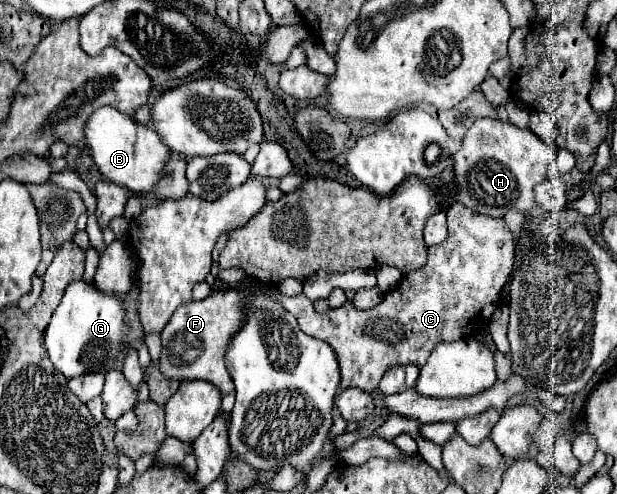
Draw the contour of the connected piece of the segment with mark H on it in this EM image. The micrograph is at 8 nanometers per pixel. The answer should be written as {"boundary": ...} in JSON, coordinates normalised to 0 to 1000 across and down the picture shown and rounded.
{"boundary":[[[773,241],[750,281],[750,298],[734,314],[737,354],[741,354],[741,391],[744,407],[767,423],[770,431],[793,439],[818,439],[825,423],[854,427],[864,419],[864,379],[883,362],[887,346],[900,338],[903,296],[883,289],[864,265],[844,261],[825,245],[812,241]]]}

